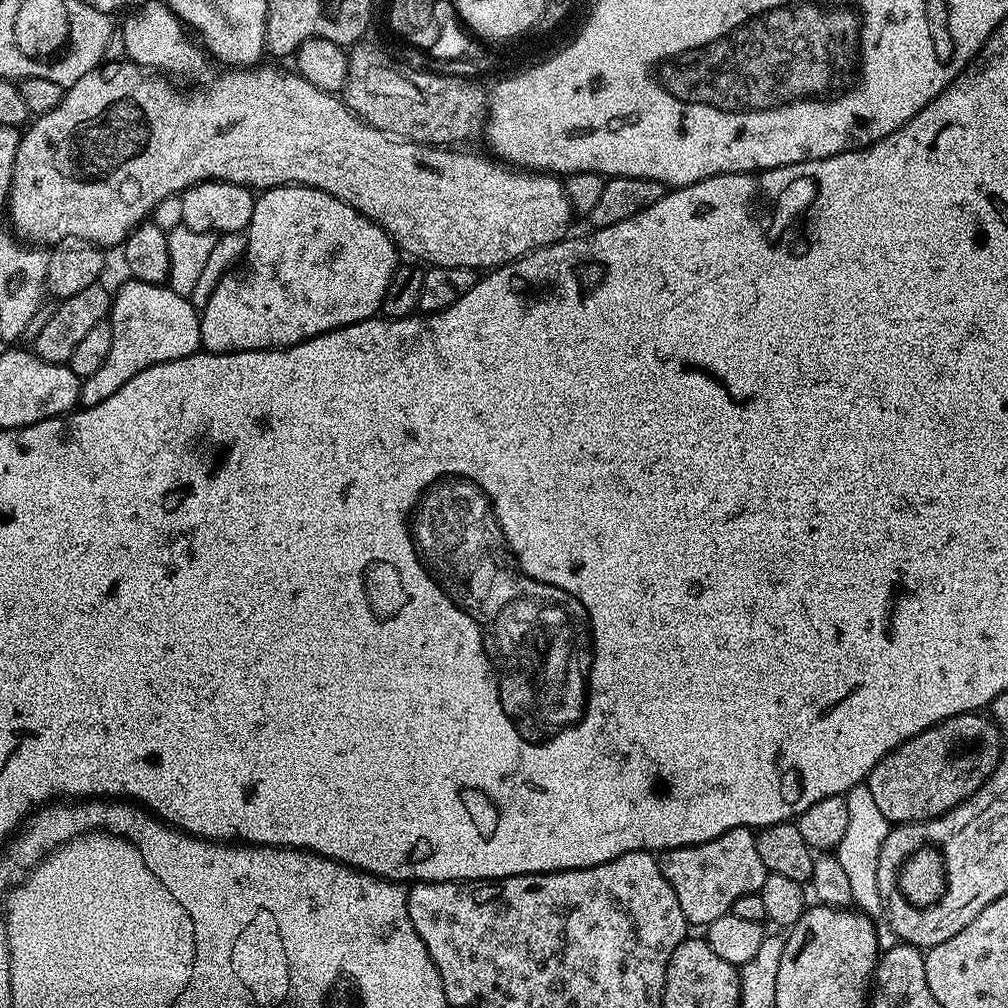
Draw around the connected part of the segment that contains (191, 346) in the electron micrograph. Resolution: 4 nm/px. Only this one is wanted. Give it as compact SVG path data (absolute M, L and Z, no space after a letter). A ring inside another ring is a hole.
M133 278L126 279L120 289L115 289L112 298L110 323L114 339L110 355L94 374L83 377L80 386L80 404L89 408L98 402L106 402L130 378L142 374L150 366L192 356L201 347L200 317L191 299L178 294L167 283L151 284Z

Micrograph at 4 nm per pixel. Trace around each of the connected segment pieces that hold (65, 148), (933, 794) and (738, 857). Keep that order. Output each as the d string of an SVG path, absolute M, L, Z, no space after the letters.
M127 58L117 59L115 62L101 63L100 67L90 70L90 74L86 74L82 78L78 78L78 82L74 82L68 87L62 98L62 102L58 106L54 106L54 110L50 110L50 114L42 114L35 117L31 121L30 127L20 137L20 145L18 146L18 154L14 158L14 170L12 171L12 190L10 193L10 205L12 204L12 228L11 231L15 233L21 241L27 242L32 246L60 246L65 241L80 241L86 244L94 244L97 248L111 250L112 247L123 245L124 241L132 231L144 221L147 221L152 215L152 211L162 202L162 198L170 198L171 196L180 196L187 188L193 188L195 184L200 184L203 180L221 180L227 184L241 184L244 188L249 190L267 190L269 188L283 188L286 184L302 184L305 188L317 188L326 194L330 194L334 198L338 198L342 202L346 202L350 208L358 210L363 216L369 216L373 222L380 228L383 228L388 233L388 237L396 244L397 249L401 253L409 252L412 257L417 261L423 262L428 266L435 266L437 268L445 268L446 266L466 266L467 268L475 268L477 270L491 270L500 268L504 264L509 264L515 260L520 260L523 256L528 256L531 252L535 252L538 248L544 248L547 244L555 244L557 240L563 240L569 235L568 223L571 222L572 216L574 217L574 209L572 203L568 201L568 195L564 189L563 183L555 175L547 172L533 172L531 170L521 170L515 166L509 166L503 162L497 162L495 159L489 158L487 155L475 156L472 152L460 152L464 150L449 150L444 146L433 146L423 142L413 142L403 138L397 138L387 132L378 130L374 126L370 126L365 120L359 120L344 104L343 99L339 95L327 92L326 90L318 90L318 86L310 86L310 82L306 82L306 78L302 78L299 72L289 70L283 72L280 68L264 68L265 66L253 66L250 68L233 68L229 67L224 70L221 76L216 76L208 85L205 86L204 92L183 92L180 88L175 88L171 79L165 78L160 74L153 74L151 71L145 70L138 64L132 63Z
M964 712L960 716L951 716L941 724L927 728L905 744L899 744L876 763L874 770L870 770L866 783L882 814L893 825L922 824L945 816L951 808L956 808L969 796L973 796L998 766L1005 744L1005 737L1001 736L995 720L984 714Z
M751 828L726 830L718 839L681 848L666 848L659 853L660 869L670 882L689 925L707 926L731 913L742 894L759 892L770 873L758 855L756 832Z

